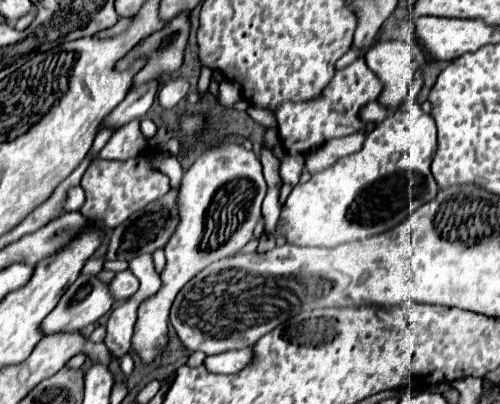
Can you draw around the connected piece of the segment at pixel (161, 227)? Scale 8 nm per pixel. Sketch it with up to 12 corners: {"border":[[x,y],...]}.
{"border":[[176,193],[112,231],[112,259],[154,253],[176,229]]}

